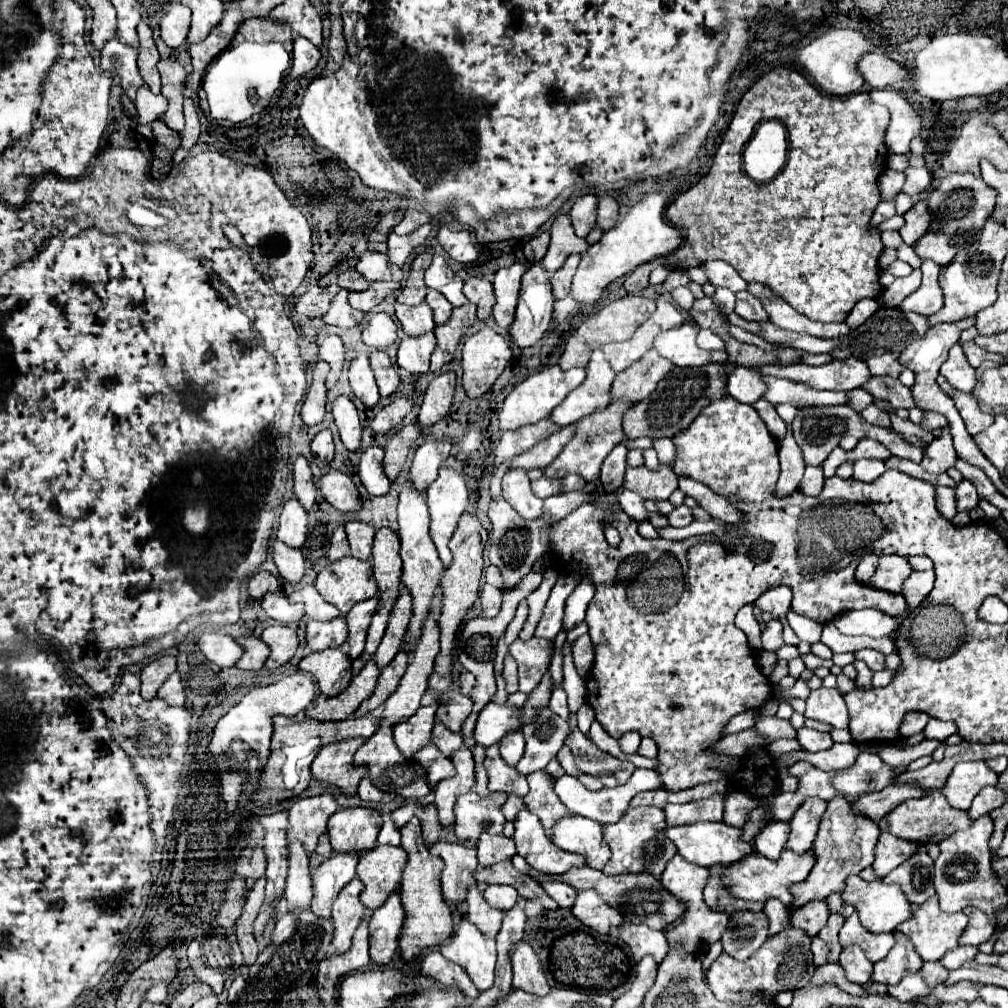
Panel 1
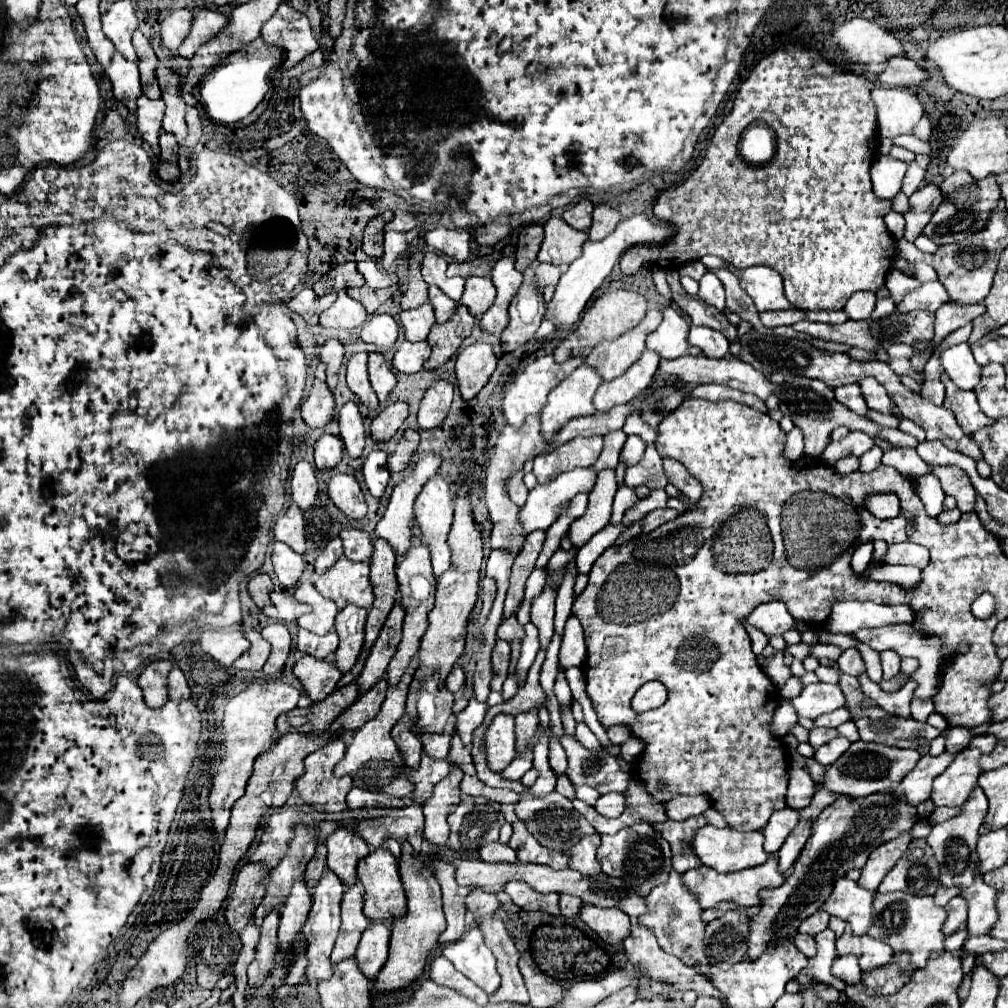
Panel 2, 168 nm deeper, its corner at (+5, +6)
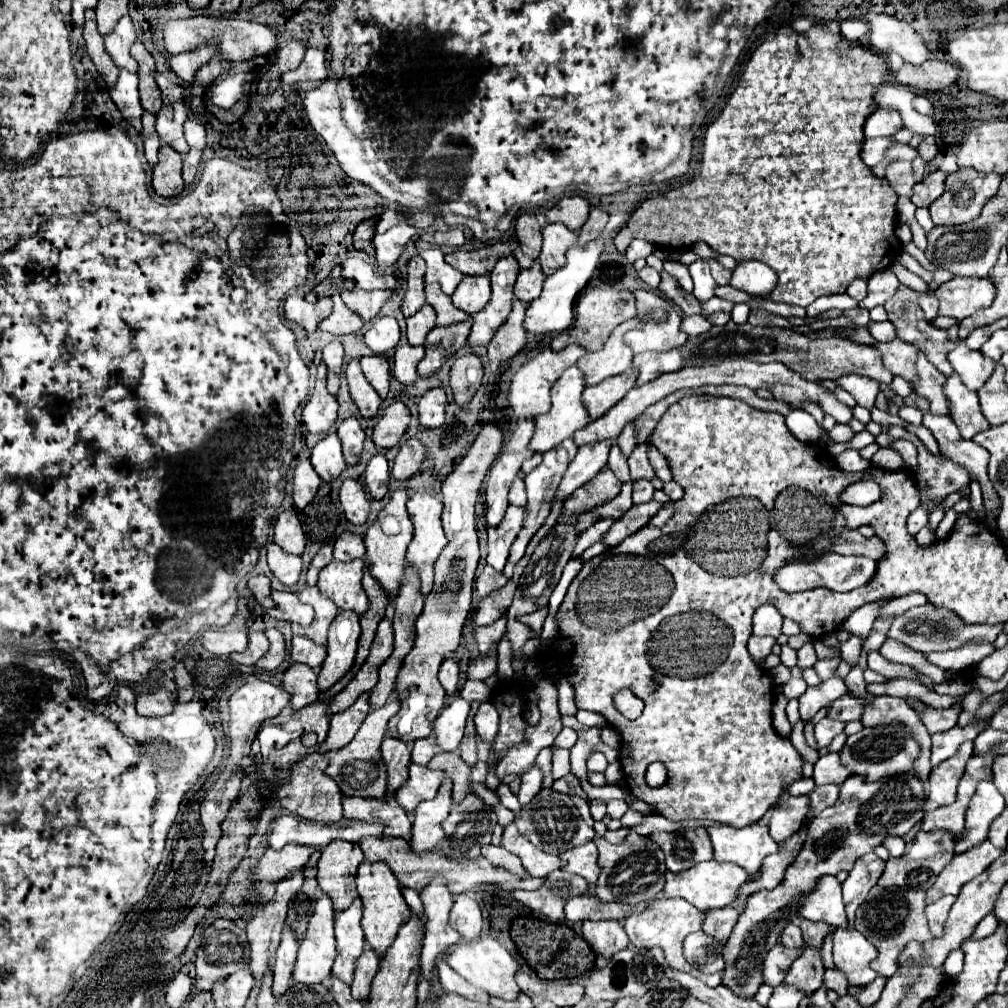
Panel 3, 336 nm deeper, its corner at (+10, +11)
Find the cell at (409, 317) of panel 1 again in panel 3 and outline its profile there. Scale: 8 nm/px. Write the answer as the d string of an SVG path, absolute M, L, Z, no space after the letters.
M426 304L420 312L416 312L414 316L406 318L408 324L408 342L412 346L422 346L428 332L436 326L436 314L434 308L430 304Z

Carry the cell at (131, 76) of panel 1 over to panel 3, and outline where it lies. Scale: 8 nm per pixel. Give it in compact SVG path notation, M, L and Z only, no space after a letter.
M120 70L116 86L110 90L110 96L122 116L140 132L142 130L142 106L138 100L138 76L128 70Z

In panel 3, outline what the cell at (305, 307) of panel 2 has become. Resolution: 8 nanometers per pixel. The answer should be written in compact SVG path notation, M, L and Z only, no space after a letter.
M292 292L286 298L286 318L300 324L304 330L314 332L318 328L318 322L328 318L332 312L332 300L330 298L318 298L316 302L306 302L304 296L298 292Z

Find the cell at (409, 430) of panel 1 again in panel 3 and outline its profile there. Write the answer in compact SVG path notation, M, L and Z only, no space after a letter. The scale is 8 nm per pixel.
M410 438L402 444L396 460L394 460L394 468L392 468L392 476L396 480L408 480L412 478L418 470L420 470L420 464L424 460L424 446L420 444L420 440L416 438Z

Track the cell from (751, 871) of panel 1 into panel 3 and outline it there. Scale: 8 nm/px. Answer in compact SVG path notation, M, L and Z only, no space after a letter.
M710 860L710 862L700 862L684 872L666 872L666 886L664 886L664 896L666 898L684 898L688 900L690 904L694 904L698 910L714 910L714 908L726 908L730 906L736 896L738 896L738 890L744 882L748 880L754 880L758 878L758 874L744 874L744 870L740 866L734 866L734 864L724 864L724 862L716 862L716 860Z

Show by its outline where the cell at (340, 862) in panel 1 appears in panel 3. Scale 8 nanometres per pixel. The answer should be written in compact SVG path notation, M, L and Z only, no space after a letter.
M320 894L316 900L314 916L308 924L308 934L300 942L292 976L300 984L318 984L322 980L328 980L334 958L334 910L330 898L326 894Z

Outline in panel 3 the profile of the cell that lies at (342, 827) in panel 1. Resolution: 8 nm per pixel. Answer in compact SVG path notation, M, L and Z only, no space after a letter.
M334 840L330 842L318 860L318 886L322 892L328 892L336 912L346 910L356 892L356 870L364 862L364 854L356 844Z

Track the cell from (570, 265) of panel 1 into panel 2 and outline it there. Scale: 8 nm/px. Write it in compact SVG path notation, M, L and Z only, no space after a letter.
M539 263L537 267L537 285L543 291L543 299L549 303L553 297L553 291L561 279L561 275L565 273L567 267L561 265L549 265L549 263Z

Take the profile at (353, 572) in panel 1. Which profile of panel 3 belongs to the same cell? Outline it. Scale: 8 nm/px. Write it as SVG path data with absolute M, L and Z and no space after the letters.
M332 560L326 568L322 568L318 588L340 610L352 610L354 614L362 616L368 610L368 598L362 588L362 576L364 576L364 560L352 562Z

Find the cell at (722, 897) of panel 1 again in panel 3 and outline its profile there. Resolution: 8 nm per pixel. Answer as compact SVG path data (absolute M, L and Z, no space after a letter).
M732 906L718 908L718 910L708 910L702 930L708 936L716 938L718 942L726 942L734 924L736 924L736 920L738 920L738 916L740 916L740 910L734 910Z

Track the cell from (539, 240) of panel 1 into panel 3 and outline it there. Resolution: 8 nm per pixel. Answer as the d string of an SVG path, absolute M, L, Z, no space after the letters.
M522 214L516 220L516 238L518 248L514 250L514 258L518 260L520 268L528 268L534 264L542 248L542 228L534 214Z

